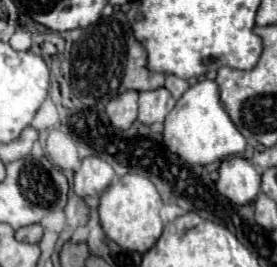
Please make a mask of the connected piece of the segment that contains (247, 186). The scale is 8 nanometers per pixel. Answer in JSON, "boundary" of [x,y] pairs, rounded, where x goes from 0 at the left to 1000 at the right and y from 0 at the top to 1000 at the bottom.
{"boundary":[[[874,584],[809,592],[787,622],[780,712],[838,764],[895,764],[939,712],[939,652],[917,614]]]}

